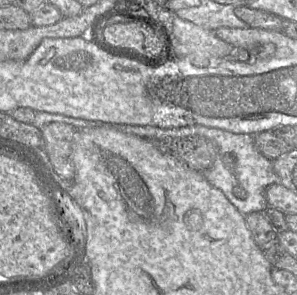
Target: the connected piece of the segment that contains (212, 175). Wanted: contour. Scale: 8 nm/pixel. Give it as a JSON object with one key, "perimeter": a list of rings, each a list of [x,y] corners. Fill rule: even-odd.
{"perimeter":[[[35,112],[33,125],[38,129],[41,129],[44,125],[51,122],[66,123],[72,125],[76,129],[112,126],[120,131],[137,135],[149,141],[171,141],[173,138],[183,138],[188,136],[201,136],[213,140],[218,145],[217,158],[215,159],[213,165],[204,170],[202,173],[208,182],[212,186],[220,189],[227,199],[244,216],[252,212],[266,210],[268,203],[265,196],[265,190],[269,185],[278,181],[277,175],[273,170],[273,161],[266,158],[257,150],[254,142],[254,135],[235,134],[223,129],[210,128],[203,125],[189,125],[179,128],[159,128],[154,126],[104,123],[101,121],[77,119],[48,112]],[[226,154],[231,154],[235,158],[233,170],[228,169],[223,162],[223,156]]]}

